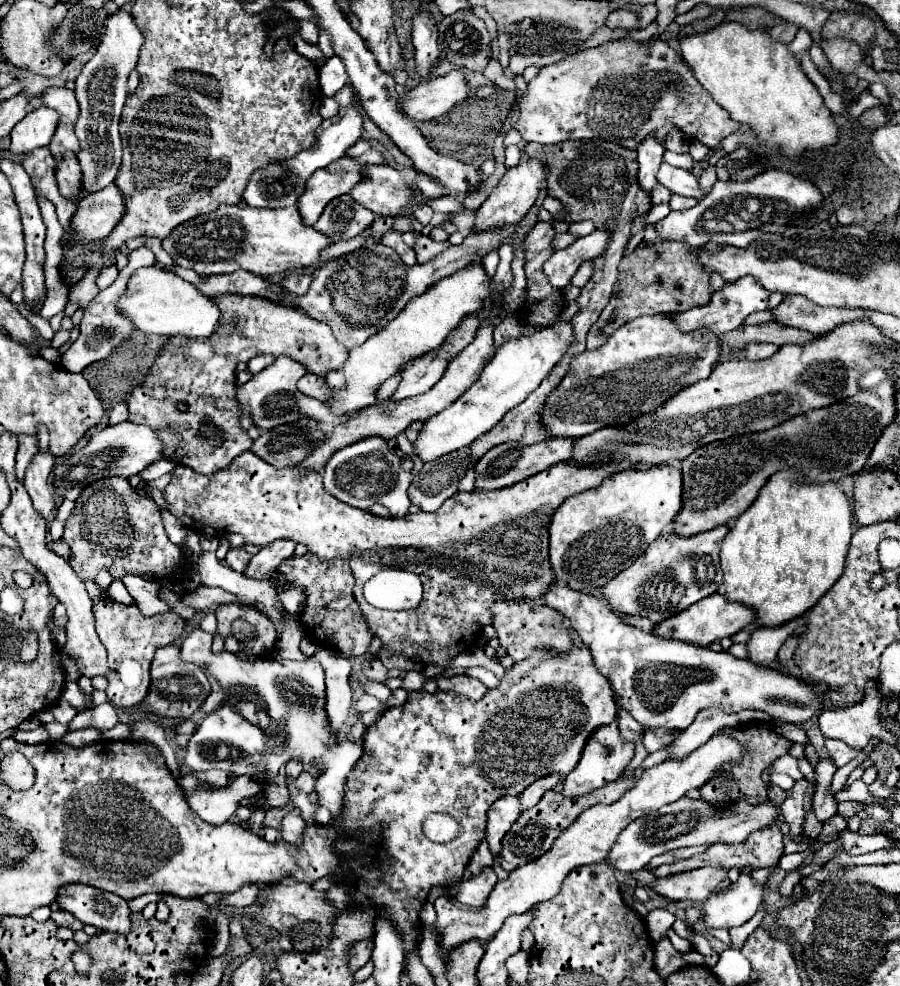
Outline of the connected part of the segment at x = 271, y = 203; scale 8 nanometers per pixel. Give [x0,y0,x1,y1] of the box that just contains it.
[242,83,362,209]

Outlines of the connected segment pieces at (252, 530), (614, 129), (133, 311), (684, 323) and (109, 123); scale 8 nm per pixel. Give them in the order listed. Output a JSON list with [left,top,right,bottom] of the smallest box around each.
[[162,451,632,667],[512,39,736,149],[116,267,220,337],[672,277,768,333],[76,9,144,193]]

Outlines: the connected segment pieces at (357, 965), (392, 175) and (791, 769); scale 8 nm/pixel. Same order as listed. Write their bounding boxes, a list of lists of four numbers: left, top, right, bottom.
[[348,937,374,969],[350,165,416,217],[770,755,802,781]]

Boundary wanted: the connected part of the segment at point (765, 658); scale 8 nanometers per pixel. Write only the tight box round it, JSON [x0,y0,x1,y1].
[748,619,804,665]

